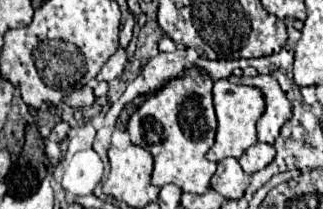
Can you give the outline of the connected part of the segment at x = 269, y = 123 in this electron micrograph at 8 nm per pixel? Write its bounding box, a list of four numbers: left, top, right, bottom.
[242,75,292,143]

